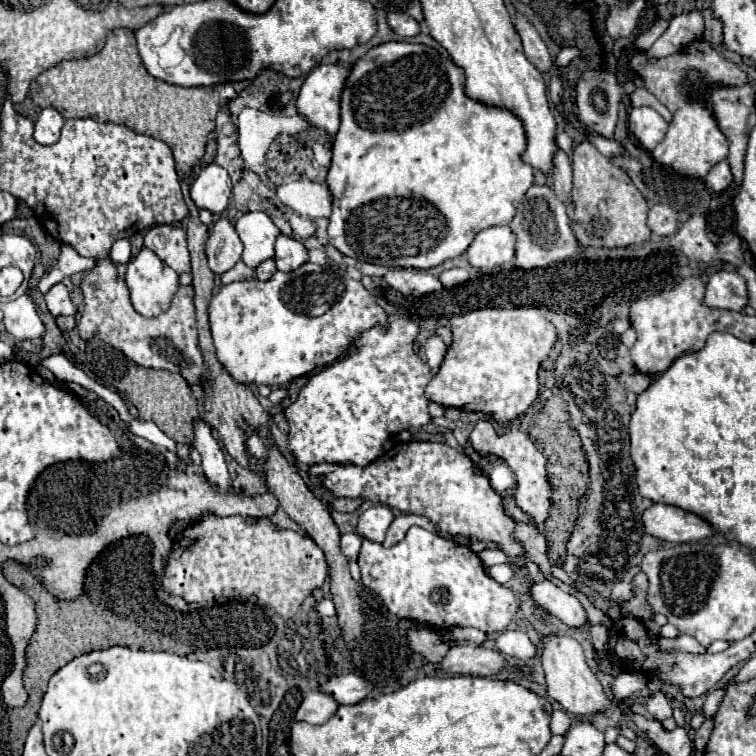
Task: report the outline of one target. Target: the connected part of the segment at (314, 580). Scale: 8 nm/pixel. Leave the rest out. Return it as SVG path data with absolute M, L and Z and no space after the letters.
M210 511L202 513L194 523L186 525L180 537L174 541L162 575L162 589L170 595L182 597L186 603L202 603L214 597L258 597L268 607L272 607L282 619L290 619L304 599L312 595L314 589L322 587L328 575L328 563L322 549L308 537L292 529L278 529L268 517L258 517L254 523L244 515L218 517Z

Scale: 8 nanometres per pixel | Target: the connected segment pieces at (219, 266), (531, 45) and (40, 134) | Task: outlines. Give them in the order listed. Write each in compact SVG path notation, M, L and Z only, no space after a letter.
M222 217L212 225L210 237L206 241L206 255L208 255L208 263L210 269L216 275L226 273L228 269L232 269L240 257L242 257L242 241L234 229L234 225Z
M518 13L518 23L516 23L516 31L522 37L524 43L524 55L528 57L528 61L542 73L548 73L552 69L552 57L550 51L546 47L546 43L540 39L538 31L534 29L534 25L522 15Z
M52 107L42 109L42 113L38 115L36 125L34 125L34 139L42 145L52 145L58 141L62 125L64 125L64 119L56 109L52 109Z

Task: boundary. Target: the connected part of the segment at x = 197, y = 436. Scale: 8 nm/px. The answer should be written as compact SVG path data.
M202 417L194 421L194 447L202 455L202 471L208 481L218 485L218 489L224 489L226 493L230 489L230 475L226 469L224 453L218 441L212 437L212 427Z

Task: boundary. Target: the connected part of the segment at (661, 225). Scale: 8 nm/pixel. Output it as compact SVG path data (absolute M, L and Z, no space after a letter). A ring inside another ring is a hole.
M656 203L648 213L648 227L658 237L672 235L676 231L676 223L678 223L678 213L668 205Z

